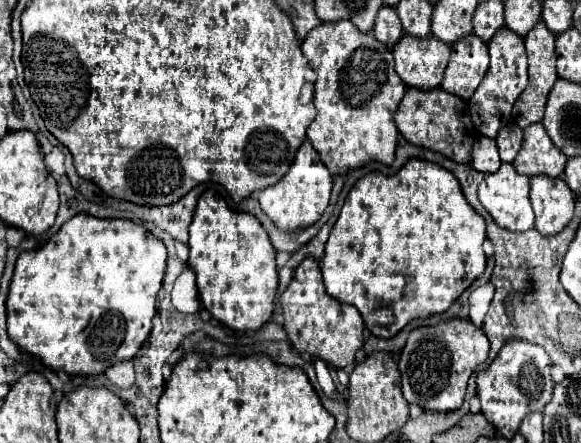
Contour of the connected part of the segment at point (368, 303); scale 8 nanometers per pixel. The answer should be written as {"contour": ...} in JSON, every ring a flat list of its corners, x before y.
{"contour":[[412,157,394,175,372,171,360,177,350,189,340,217,330,231,324,257,320,259,326,293,342,303,354,305,372,335,390,339,412,319,446,311,484,273,484,239,484,219,460,195,456,177,436,163]]}

